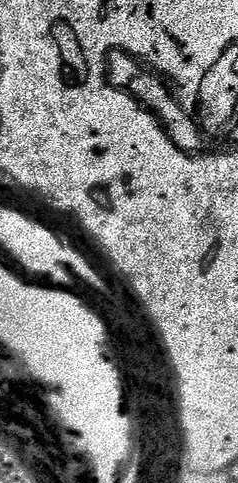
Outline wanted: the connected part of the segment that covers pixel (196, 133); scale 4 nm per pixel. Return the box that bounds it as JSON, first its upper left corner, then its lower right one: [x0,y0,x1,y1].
[106,49,205,155]

